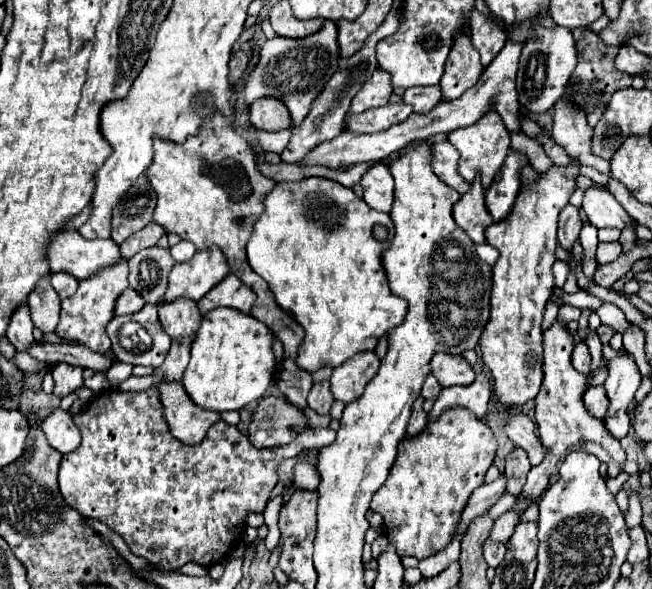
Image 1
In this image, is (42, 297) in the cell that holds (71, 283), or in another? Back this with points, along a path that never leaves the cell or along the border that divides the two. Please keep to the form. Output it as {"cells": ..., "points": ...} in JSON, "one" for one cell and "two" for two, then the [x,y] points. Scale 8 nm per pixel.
{"cells":"two","points":[[50,275],[51,286],[54,288],[54,291],[59,295],[59,298],[61,298],[62,301]]}

